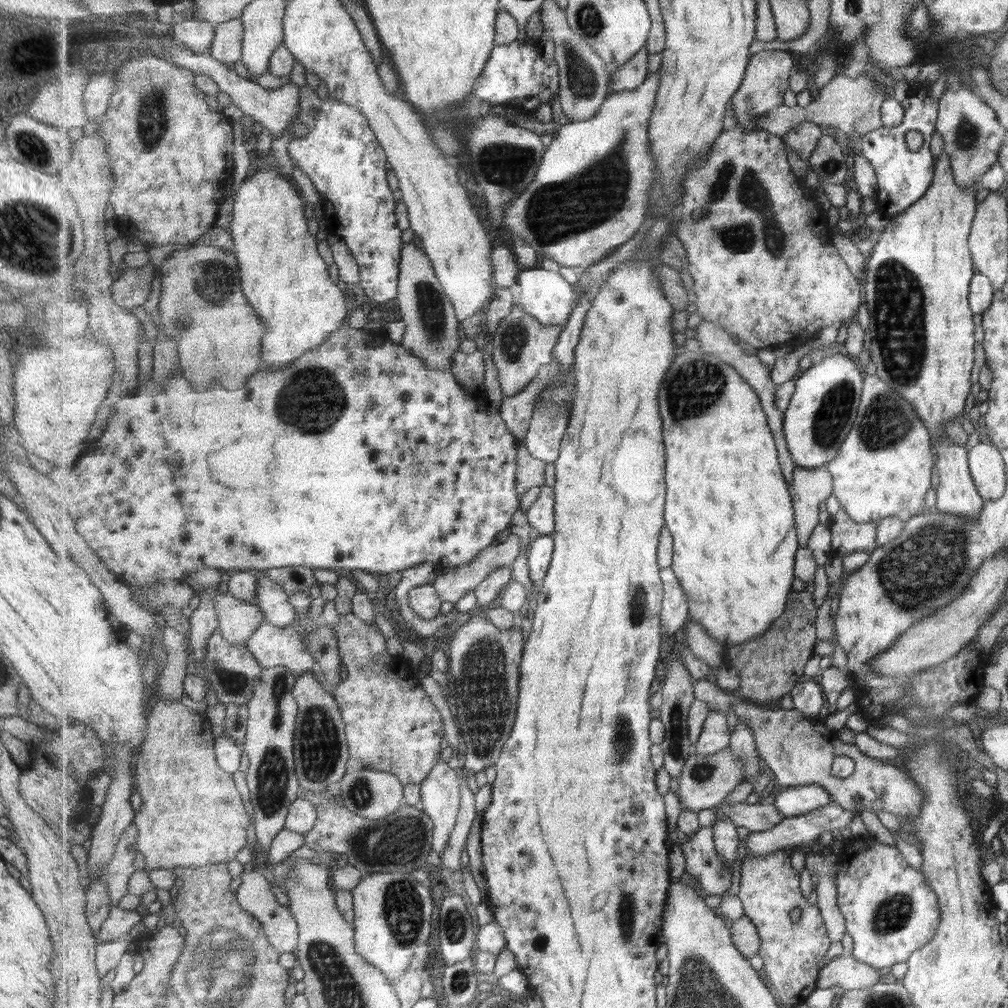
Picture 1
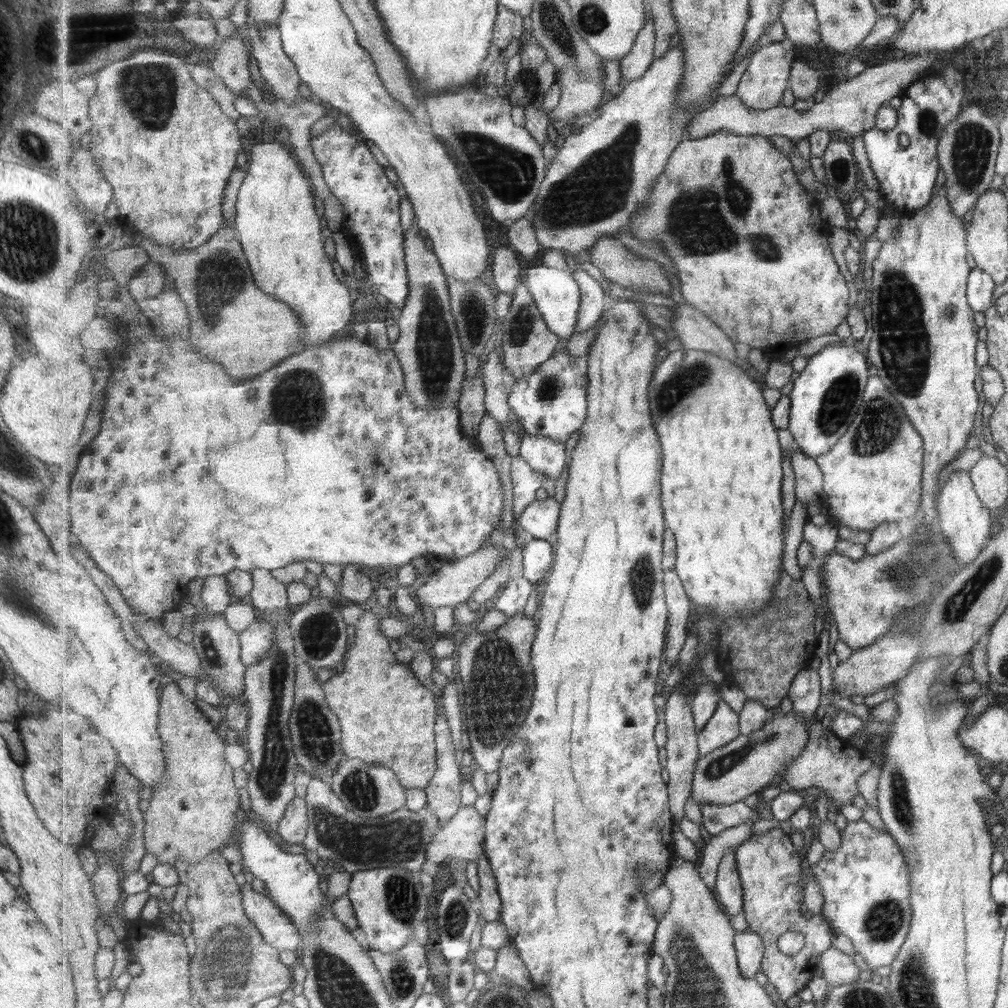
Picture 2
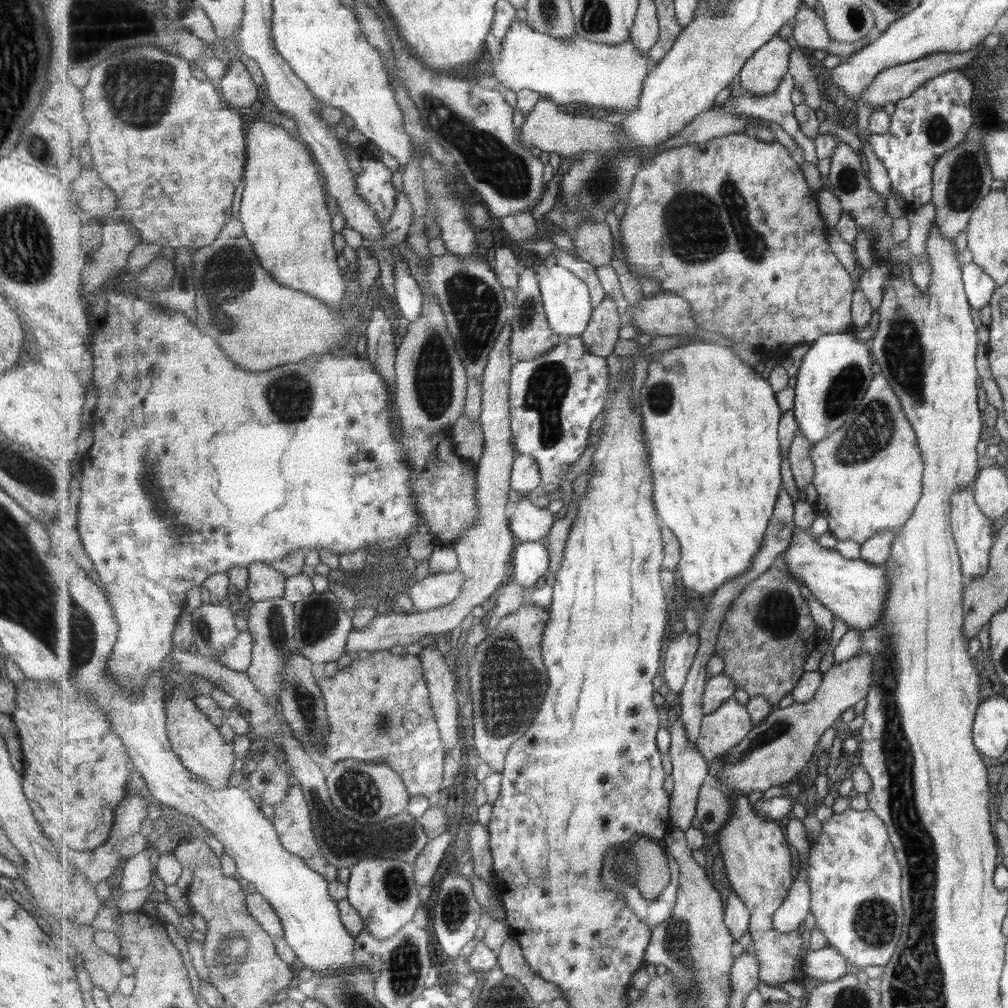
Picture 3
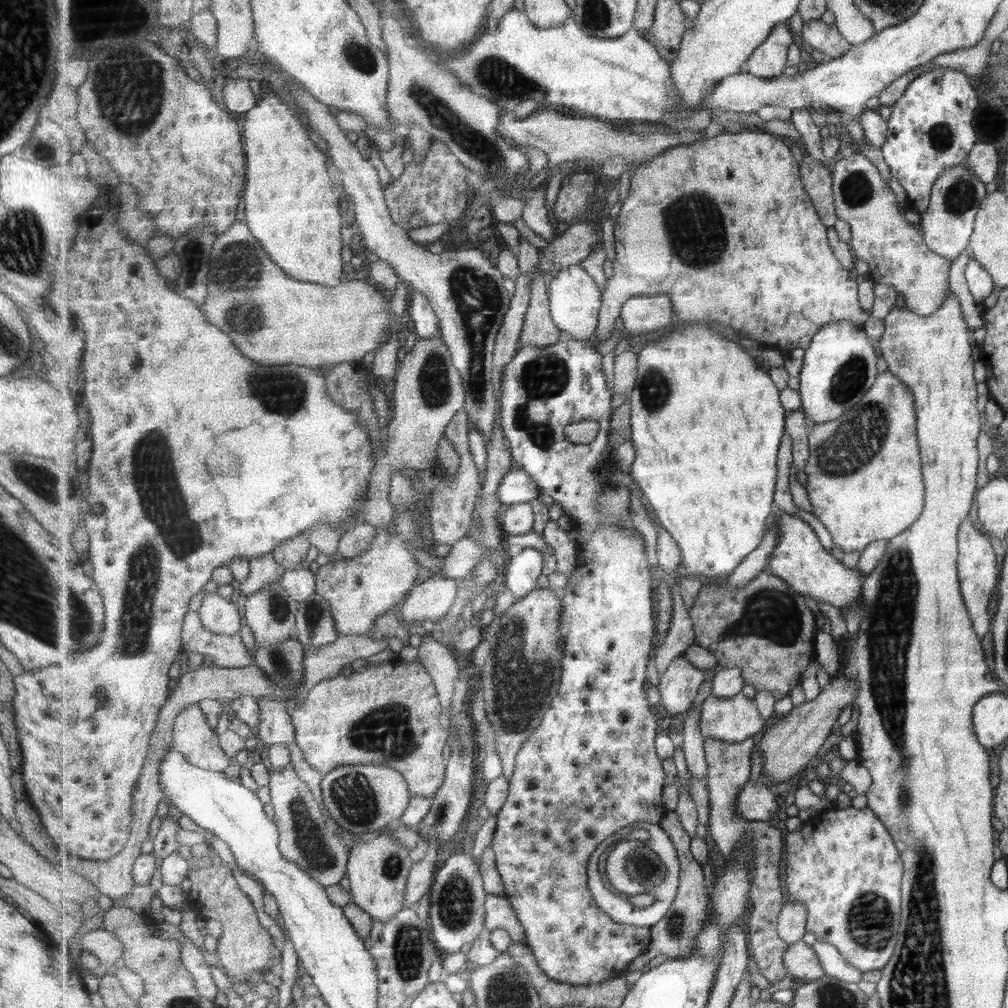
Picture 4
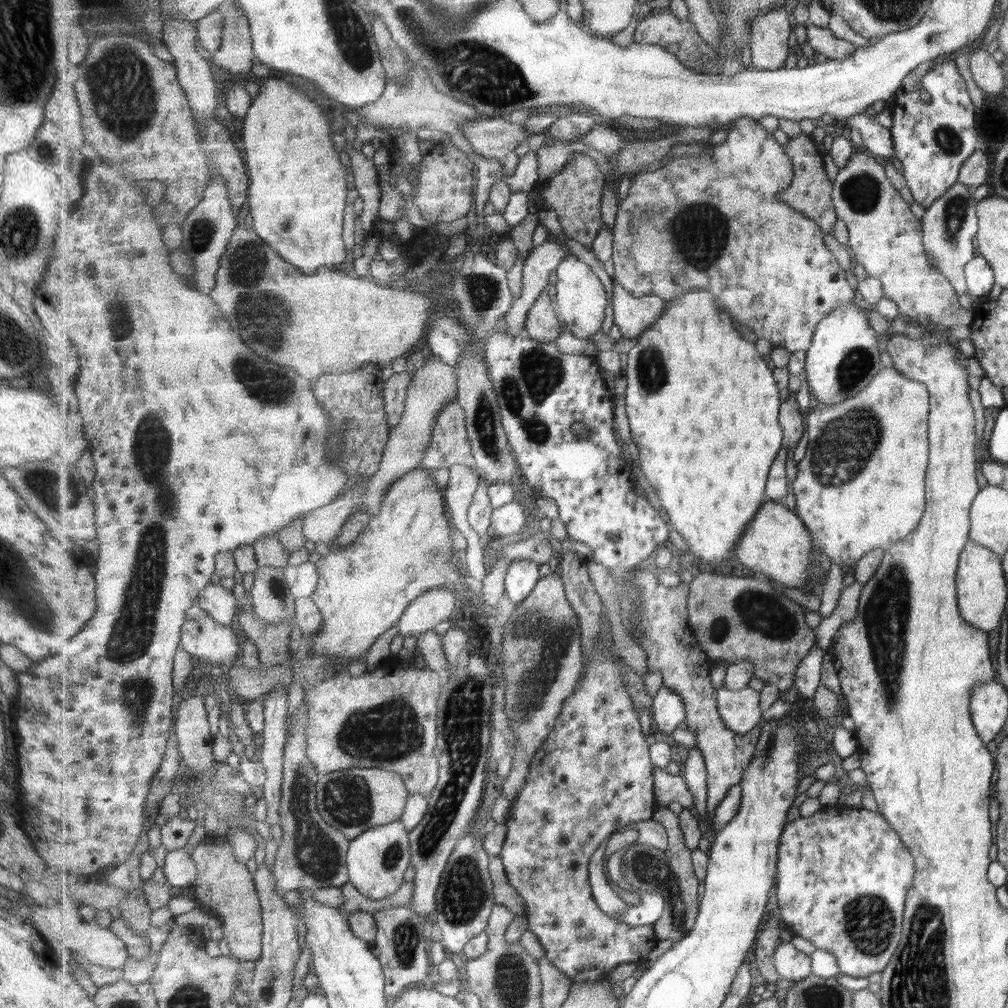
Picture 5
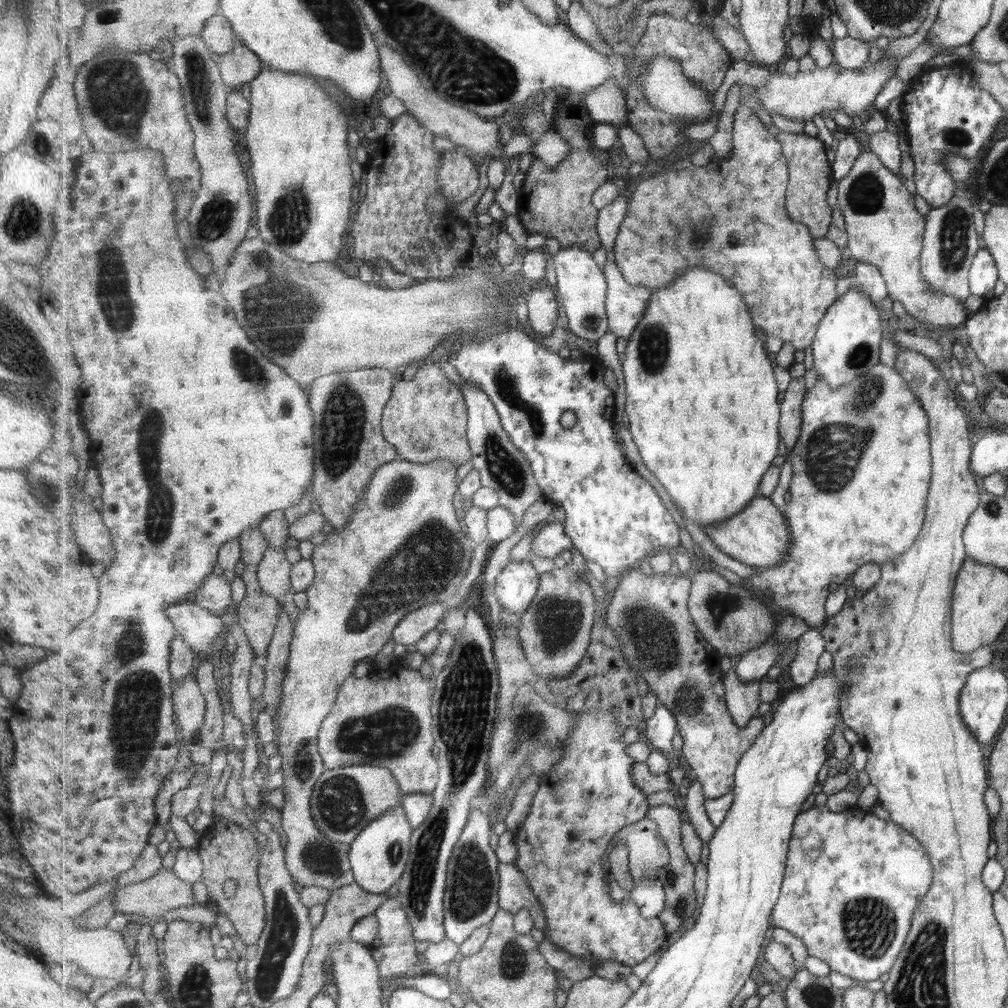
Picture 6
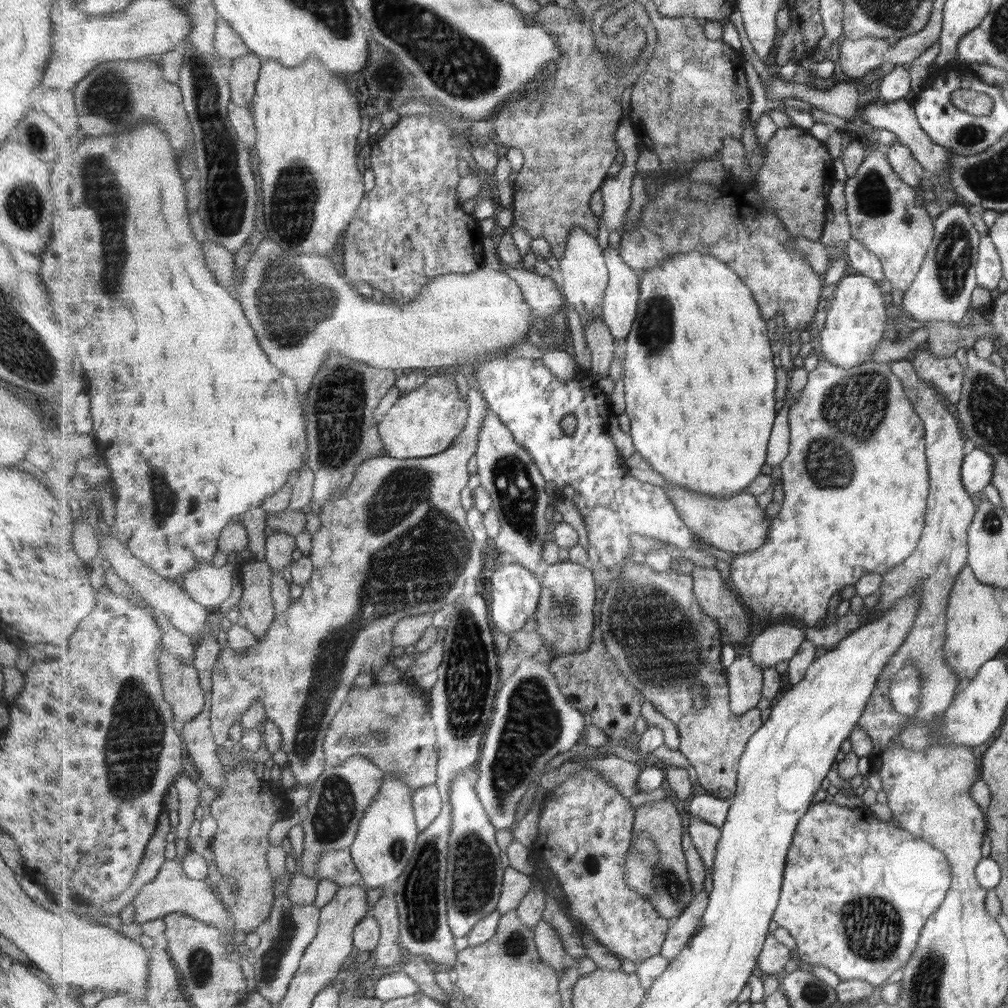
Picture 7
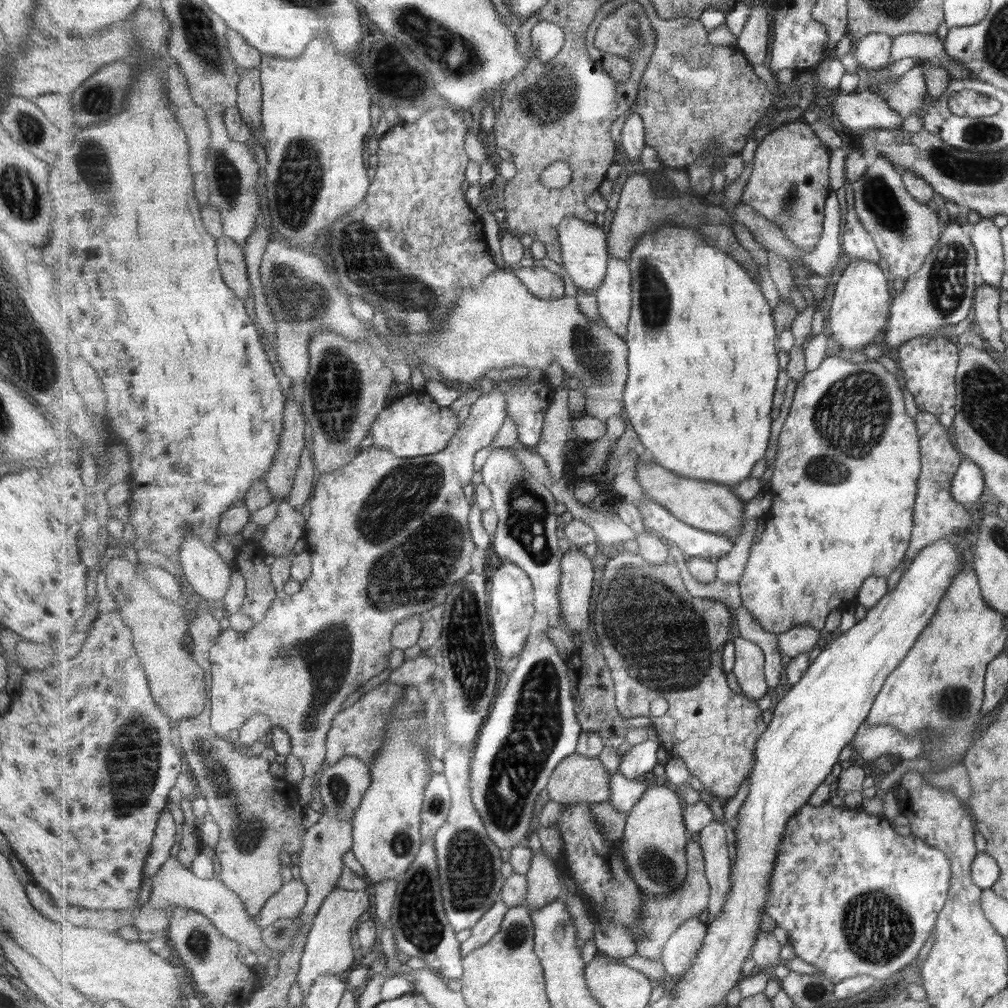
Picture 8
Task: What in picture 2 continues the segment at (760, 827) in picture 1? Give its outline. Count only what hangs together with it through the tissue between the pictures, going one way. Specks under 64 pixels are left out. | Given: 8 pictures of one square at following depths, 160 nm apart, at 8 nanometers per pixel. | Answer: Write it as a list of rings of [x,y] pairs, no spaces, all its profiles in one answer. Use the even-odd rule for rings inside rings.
[[[745,802],[732,805],[700,804],[702,824],[712,835],[721,834],[726,828],[736,827],[743,823],[754,823],[762,820],[759,812],[754,807],[747,806]]]

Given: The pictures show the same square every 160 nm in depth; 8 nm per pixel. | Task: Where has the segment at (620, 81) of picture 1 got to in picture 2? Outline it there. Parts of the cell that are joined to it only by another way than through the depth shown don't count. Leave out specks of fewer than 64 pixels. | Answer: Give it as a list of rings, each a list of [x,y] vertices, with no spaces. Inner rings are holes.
[[[649,14],[649,20],[646,22],[644,29],[637,35],[635,44],[633,45],[633,50],[629,52],[626,57],[623,57],[621,61],[621,70],[624,74],[625,80],[631,82],[640,79],[651,66],[651,63],[656,59],[654,55],[654,50],[656,47],[656,28],[654,25],[654,20],[651,19]]]

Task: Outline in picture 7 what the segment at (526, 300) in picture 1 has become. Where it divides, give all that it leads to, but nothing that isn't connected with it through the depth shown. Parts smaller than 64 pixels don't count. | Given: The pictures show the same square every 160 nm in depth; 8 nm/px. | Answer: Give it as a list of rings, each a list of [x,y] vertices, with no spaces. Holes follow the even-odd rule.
[[[581,227],[572,228],[566,246],[566,253],[559,261],[559,266],[564,281],[562,288],[565,301],[568,304],[573,304],[574,310],[581,318],[583,330],[585,330],[587,325],[602,317],[603,314],[604,298],[610,282],[604,250],[599,246],[597,238],[585,229]]]

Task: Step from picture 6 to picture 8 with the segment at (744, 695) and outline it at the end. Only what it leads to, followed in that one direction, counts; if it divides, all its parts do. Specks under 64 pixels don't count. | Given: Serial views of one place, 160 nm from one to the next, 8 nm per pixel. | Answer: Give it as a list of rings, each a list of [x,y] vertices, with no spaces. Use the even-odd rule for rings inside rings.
[[[741,636],[732,639],[736,647],[734,674],[749,703],[758,701],[772,691],[765,675],[766,657],[755,642]]]

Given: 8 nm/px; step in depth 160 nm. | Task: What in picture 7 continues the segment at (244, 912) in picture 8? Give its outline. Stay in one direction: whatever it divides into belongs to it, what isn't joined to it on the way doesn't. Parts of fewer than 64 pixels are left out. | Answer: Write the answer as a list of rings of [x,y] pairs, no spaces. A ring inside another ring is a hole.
[[[174,858],[164,862],[157,878],[139,891],[132,904],[137,911],[134,923],[140,926],[143,926],[144,922],[163,919],[171,913],[183,913],[201,922],[211,924],[223,932],[227,931],[227,936],[229,934],[231,936],[233,931],[237,931],[235,922],[232,920],[232,914],[225,906],[225,902],[221,900],[216,888],[208,880],[192,879],[185,872],[182,861],[176,862]]]

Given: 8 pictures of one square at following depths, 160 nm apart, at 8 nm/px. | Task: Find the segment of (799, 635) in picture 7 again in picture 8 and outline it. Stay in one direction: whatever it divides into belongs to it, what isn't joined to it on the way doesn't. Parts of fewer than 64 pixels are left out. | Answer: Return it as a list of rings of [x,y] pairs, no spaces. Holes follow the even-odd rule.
[[[798,625],[791,631],[777,635],[777,644],[782,656],[796,658],[797,656],[809,653],[821,640],[821,632],[811,626]]]

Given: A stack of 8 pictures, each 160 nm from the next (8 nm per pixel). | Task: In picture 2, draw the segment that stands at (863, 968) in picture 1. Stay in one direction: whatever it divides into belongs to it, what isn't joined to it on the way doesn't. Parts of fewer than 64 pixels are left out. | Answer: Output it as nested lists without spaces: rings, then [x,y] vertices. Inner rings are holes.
[[[833,945],[820,956],[819,966],[822,970],[822,976],[827,979],[827,982],[832,987],[851,984],[864,977],[861,971],[853,964],[853,959]]]

